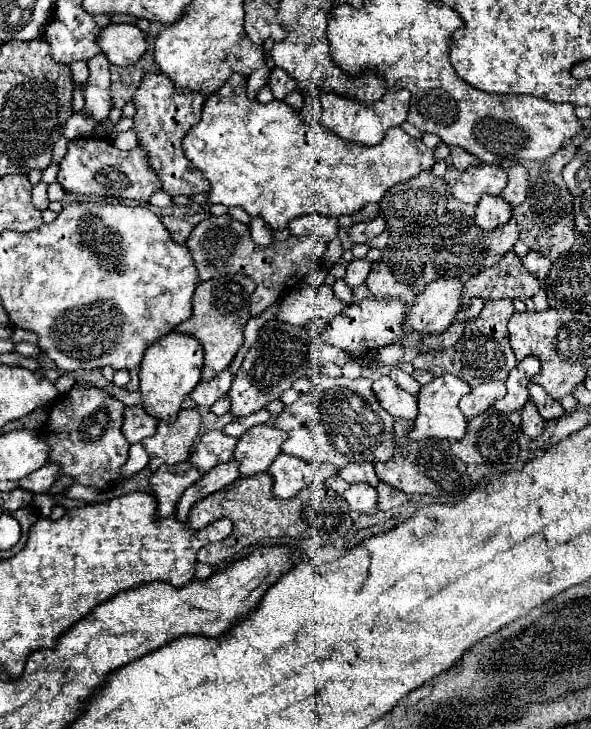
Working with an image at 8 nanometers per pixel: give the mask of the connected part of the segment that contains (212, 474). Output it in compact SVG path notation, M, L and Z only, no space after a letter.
M232 459L228 463L222 463L222 465L216 465L214 469L210 469L208 473L204 473L200 477L200 481L196 481L194 485L190 485L180 501L178 501L178 511L176 511L176 519L180 521L186 521L188 519L188 511L190 507L200 499L200 497L206 497L214 491L220 491L224 487L228 487L236 477L240 475L238 471L238 463Z

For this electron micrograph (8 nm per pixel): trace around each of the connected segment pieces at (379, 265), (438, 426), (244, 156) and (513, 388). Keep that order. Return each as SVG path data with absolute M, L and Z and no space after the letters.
M384 261L372 263L366 287L374 297L396 297L408 301L408 305L412 305L416 299L416 289L412 289L412 285L404 285L402 281L398 281L398 277L394 277L392 269L388 269Z
M442 375L424 385L418 393L418 417L414 421L414 429L410 431L410 441L422 441L428 437L434 439L462 439L466 433L466 417L460 413L458 401L462 395L470 393L470 385L454 375Z
M232 75L224 87L212 93L202 109L202 119L198 125L190 129L190 133L182 141L184 155L206 175L212 183L208 193L208 205L224 203L226 207L240 205L250 217L262 215L266 225L272 229L282 229L288 225L292 217L316 213L328 215L338 220L339 227L350 227L352 216L370 203L382 201L386 191L400 181L416 177L424 169L432 169L434 149L418 149L420 139L410 137L404 129L394 127L388 129L384 139L374 145L356 145L352 141L344 141L336 137L336 133L328 133L320 122L306 123L300 117L300 111L292 109L284 101L270 101L266 105L248 99L246 95L246 79L240 75Z
M528 355L528 359L522 359L508 375L506 379L506 387L508 387L508 393L504 399L496 401L496 409L498 411L504 411L504 413L510 413L510 411L516 411L520 409L530 397L528 397L528 383L532 379L534 373L540 371L540 361L532 355Z

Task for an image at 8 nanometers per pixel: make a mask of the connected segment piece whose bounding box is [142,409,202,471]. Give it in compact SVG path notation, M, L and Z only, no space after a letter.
M182 409L174 423L160 421L156 435L144 439L142 445L150 457L148 467L156 471L160 465L176 465L188 459L188 451L200 433L202 415L196 409Z

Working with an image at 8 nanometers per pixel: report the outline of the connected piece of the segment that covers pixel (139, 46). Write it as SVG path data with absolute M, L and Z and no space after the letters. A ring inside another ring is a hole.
M108 25L100 31L98 43L112 65L134 65L142 59L148 47L146 33L136 25Z

